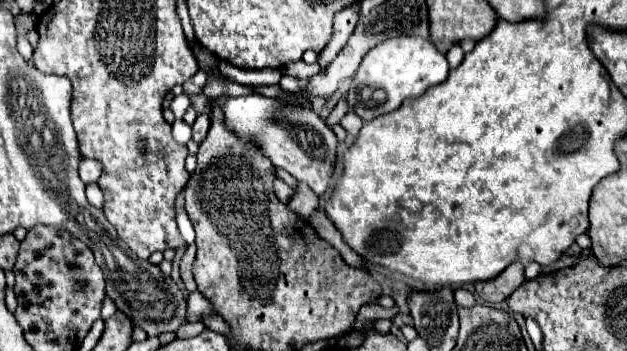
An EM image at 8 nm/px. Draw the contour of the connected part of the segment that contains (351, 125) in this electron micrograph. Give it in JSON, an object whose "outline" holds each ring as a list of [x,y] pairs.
{"outline":[[[347,112],[347,114],[343,116],[343,120],[341,120],[341,126],[343,126],[351,136],[357,136],[359,130],[361,130],[361,126],[363,126],[363,120],[361,120],[357,114]]]}

